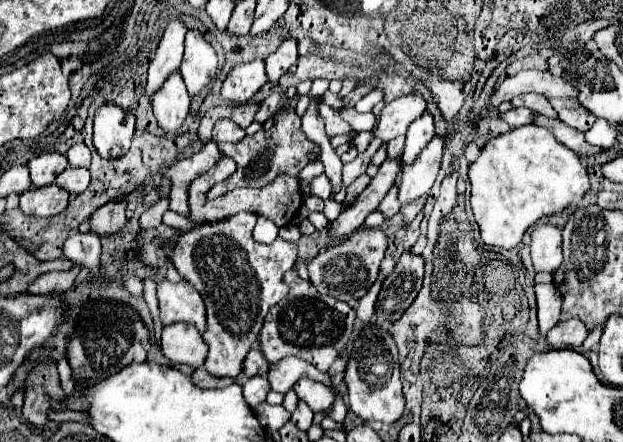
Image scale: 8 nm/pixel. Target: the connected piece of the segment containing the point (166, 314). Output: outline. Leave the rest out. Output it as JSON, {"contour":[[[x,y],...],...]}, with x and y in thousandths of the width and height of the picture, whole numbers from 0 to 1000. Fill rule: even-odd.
{"contour":[[[270,631],[254,636],[254,695],[260,735],[276,735],[286,726],[308,731],[321,753],[331,744],[331,704],[321,663],[302,640],[276,640]]]}

